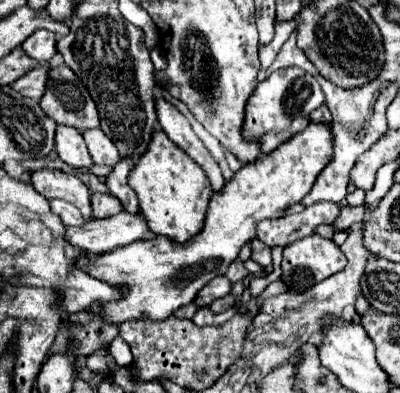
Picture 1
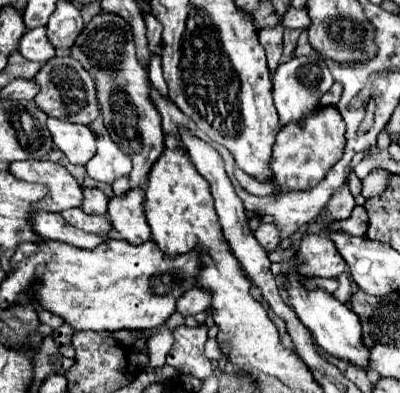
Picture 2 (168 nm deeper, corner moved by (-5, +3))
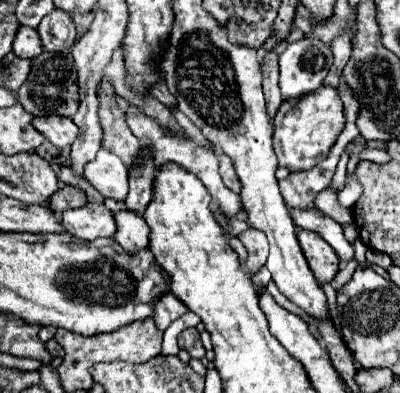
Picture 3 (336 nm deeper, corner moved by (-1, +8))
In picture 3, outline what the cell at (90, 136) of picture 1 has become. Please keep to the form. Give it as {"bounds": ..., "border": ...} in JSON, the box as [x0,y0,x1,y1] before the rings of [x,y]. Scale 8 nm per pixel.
{"bounds":[85,148,129,198],"border":[[[101,148],[101,152],[97,152],[97,158],[85,166],[85,178],[99,190],[103,198],[127,198],[129,172],[121,158],[117,158],[113,152],[105,152],[105,148]]]}

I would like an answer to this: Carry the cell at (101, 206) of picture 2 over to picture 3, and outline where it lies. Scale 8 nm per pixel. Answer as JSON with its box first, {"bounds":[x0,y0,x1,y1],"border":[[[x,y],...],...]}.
{"bounds":[47,186,85,212],"border":[[[63,186],[59,188],[51,198],[47,208],[53,208],[53,212],[65,212],[69,208],[81,208],[85,204],[85,194],[75,186]]]}

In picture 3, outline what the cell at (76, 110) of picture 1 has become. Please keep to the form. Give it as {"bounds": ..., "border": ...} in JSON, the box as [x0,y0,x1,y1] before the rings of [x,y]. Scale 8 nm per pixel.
{"bounds":[17,50,79,116],"border":[[[47,50],[35,56],[31,60],[31,72],[17,92],[17,100],[33,116],[47,116],[47,114],[73,116],[79,108],[79,88],[73,56],[69,52],[47,52]]]}

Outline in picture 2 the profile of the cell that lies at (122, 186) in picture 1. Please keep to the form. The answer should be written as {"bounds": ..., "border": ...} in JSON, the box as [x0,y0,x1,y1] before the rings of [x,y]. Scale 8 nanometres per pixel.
{"bounds":[107,189,151,245],"border":[[[129,189],[123,195],[111,197],[107,211],[119,235],[133,245],[139,245],[151,237],[151,229],[147,225],[141,203],[143,189]]]}

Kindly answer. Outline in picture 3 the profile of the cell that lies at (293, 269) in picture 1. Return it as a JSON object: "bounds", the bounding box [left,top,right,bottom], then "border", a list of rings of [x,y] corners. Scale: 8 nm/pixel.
{"bounds":[297,230,339,284],"border":[[[301,230],[297,234],[297,240],[315,280],[319,284],[331,282],[339,270],[339,256],[333,252],[333,248],[329,248],[329,244],[321,236],[307,230]]]}

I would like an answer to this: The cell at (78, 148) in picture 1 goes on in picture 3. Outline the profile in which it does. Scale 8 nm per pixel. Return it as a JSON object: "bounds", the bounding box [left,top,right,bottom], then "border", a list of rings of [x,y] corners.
{"bounds":[33,116,79,148],"border":[[[37,116],[33,126],[57,148],[69,148],[79,134],[79,128],[67,116]]]}

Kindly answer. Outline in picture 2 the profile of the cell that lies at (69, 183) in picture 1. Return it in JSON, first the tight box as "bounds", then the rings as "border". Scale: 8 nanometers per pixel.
{"bounds":[9,161,83,213],"border":[[[13,161],[9,171],[27,181],[27,183],[41,183],[49,189],[49,195],[37,205],[43,211],[61,213],[69,207],[81,207],[83,201],[83,187],[77,179],[59,163],[53,161]]]}

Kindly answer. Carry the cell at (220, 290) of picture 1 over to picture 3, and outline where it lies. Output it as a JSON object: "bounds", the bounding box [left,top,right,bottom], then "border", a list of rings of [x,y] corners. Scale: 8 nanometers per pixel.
{"bounds":[153,292,187,332],"border":[[[165,292],[165,296],[161,296],[161,300],[157,302],[157,308],[153,310],[153,322],[157,324],[157,330],[165,332],[165,328],[177,320],[179,316],[183,316],[187,312],[187,306],[177,300],[171,292]]]}

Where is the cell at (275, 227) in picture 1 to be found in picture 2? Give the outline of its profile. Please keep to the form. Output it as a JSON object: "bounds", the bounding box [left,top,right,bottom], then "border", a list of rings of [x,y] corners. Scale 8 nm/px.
{"bounds":[255,223,281,251],"border":[[[261,223],[255,231],[255,237],[267,251],[273,251],[281,243],[281,229],[275,223]]]}

